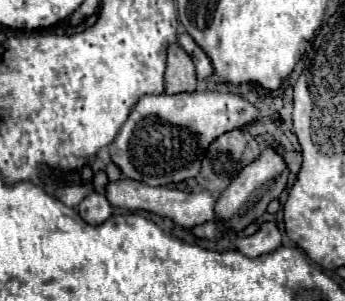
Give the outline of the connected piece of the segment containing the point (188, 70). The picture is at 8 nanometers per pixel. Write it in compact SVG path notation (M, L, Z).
M175 42L167 48L167 72L165 72L165 92L179 94L179 92L193 92L197 86L195 80L195 66L191 56Z

